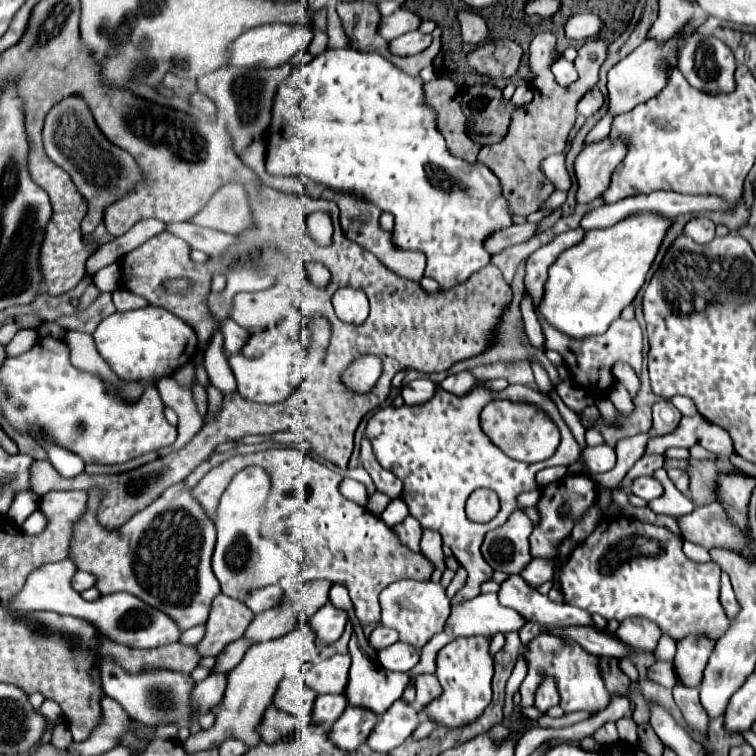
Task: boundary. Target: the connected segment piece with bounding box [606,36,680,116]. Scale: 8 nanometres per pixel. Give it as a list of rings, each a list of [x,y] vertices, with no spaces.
[[[680,36],[664,42],[664,44],[656,44],[654,40],[646,40],[642,42],[632,54],[628,54],[624,60],[620,60],[610,72],[608,72],[608,114],[610,116],[618,116],[624,114],[628,110],[632,110],[632,106],[646,102],[648,98],[656,96],[664,86],[666,86],[666,72],[662,72],[660,62],[666,60],[670,64],[676,64],[676,48],[680,46]]]

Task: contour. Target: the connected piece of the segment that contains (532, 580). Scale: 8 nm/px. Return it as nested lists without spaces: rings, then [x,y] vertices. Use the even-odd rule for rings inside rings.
[[[534,558],[522,572],[520,576],[528,582],[528,586],[538,588],[540,584],[552,580],[552,570],[554,570],[556,562],[554,560],[544,560],[544,558]]]

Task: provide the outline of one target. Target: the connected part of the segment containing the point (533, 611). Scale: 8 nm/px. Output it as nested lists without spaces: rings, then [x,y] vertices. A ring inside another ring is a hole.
[[[518,574],[508,576],[508,578],[500,584],[498,598],[500,598],[500,604],[514,608],[516,612],[520,612],[520,614],[528,620],[528,624],[518,632],[520,640],[522,640],[522,648],[528,646],[528,642],[530,642],[532,638],[536,638],[536,636],[540,634],[540,630],[544,630],[544,628],[556,628],[556,626],[592,626],[592,620],[590,620],[590,614],[588,614],[587,611],[578,607],[562,606],[562,604],[558,604],[558,602],[552,602],[548,596],[540,594],[538,590],[528,588],[526,582],[520,580]]]

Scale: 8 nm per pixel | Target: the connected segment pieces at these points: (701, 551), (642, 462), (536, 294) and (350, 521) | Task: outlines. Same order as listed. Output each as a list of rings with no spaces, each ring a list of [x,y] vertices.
[[[684,540],[684,554],[686,554],[690,560],[696,560],[696,562],[706,562],[706,560],[710,560],[710,554],[706,552],[704,546],[694,544],[694,542],[688,542],[688,540]]]
[[[644,454],[630,470],[628,474],[622,478],[622,482],[618,484],[618,490],[628,490],[628,482],[632,482],[632,478],[638,476],[652,476],[658,468],[662,468],[664,464],[664,456],[656,456],[656,454]]]
[[[564,232],[560,236],[556,236],[550,244],[538,248],[536,252],[530,254],[530,258],[526,260],[526,278],[524,278],[524,286],[528,290],[528,294],[532,296],[534,304],[540,302],[542,292],[544,292],[544,282],[546,282],[546,272],[548,266],[558,258],[560,252],[564,252],[566,248],[574,246],[576,242],[580,242],[582,236],[580,232]]]
[[[272,448],[272,450],[254,452],[254,454],[246,454],[246,456],[234,456],[234,458],[226,460],[226,462],[222,462],[220,466],[212,468],[192,488],[192,496],[200,502],[200,506],[208,514],[208,518],[214,520],[216,506],[220,502],[222,492],[226,490],[226,486],[232,480],[232,476],[236,472],[240,472],[242,468],[246,468],[246,466],[260,466],[260,468],[264,468],[270,474],[270,480],[272,480],[270,496],[266,498],[266,502],[262,506],[263,523],[260,528],[260,535],[262,538],[268,538],[270,542],[276,542],[282,548],[282,552],[286,552],[288,558],[290,558],[290,568],[286,572],[286,576],[282,576],[276,582],[282,588],[284,598],[286,598],[288,590],[292,590],[296,584],[302,584],[302,582],[312,582],[312,580],[340,582],[350,592],[350,600],[354,604],[354,612],[356,612],[360,624],[378,624],[380,622],[378,594],[386,586],[390,586],[392,582],[398,582],[398,580],[418,580],[418,582],[430,580],[430,574],[432,574],[434,568],[432,568],[432,564],[424,556],[420,556],[418,552],[412,552],[406,546],[402,546],[398,542],[396,534],[380,518],[372,516],[366,508],[358,506],[356,502],[346,500],[338,492],[338,484],[340,482],[334,482],[334,480],[338,480],[336,476],[340,476],[338,472],[328,470],[324,464],[316,462],[308,454],[304,454],[300,450],[294,450],[294,448]]]

